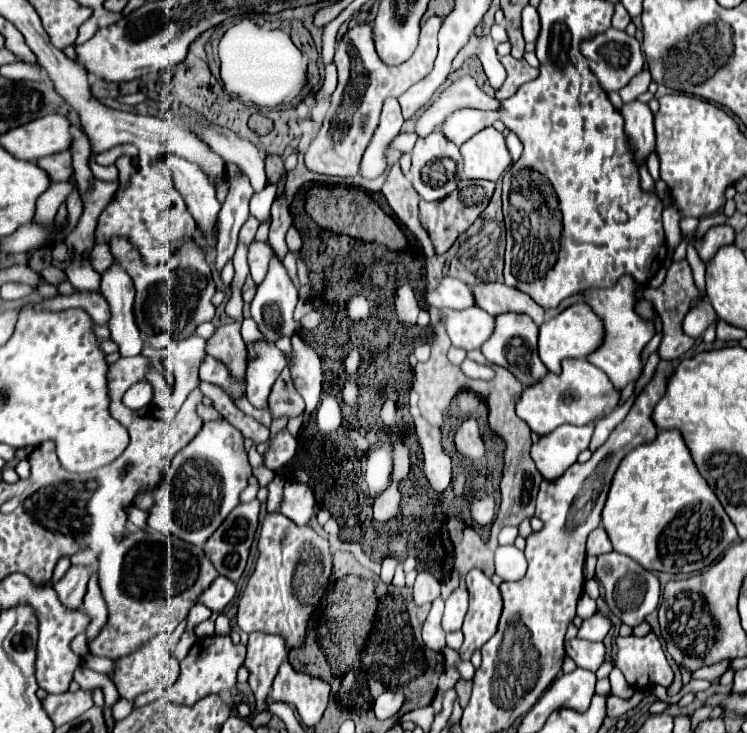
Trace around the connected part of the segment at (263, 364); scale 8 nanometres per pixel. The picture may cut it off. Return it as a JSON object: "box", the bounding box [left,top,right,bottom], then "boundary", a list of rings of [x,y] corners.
{"box":[246,343,284,409],"boundary":[[[256,343],[248,349],[256,353],[256,359],[252,359],[246,369],[248,401],[256,409],[266,409],[270,389],[284,369],[284,355],[270,343]]]}

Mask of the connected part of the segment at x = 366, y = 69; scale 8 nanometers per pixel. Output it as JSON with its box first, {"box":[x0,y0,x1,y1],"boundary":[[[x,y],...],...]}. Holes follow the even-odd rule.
{"box":[304,17,444,177],"boundary":[[[442,17],[426,19],[422,25],[422,31],[420,31],[418,49],[406,63],[402,63],[398,67],[390,67],[380,61],[380,57],[376,55],[376,49],[374,49],[374,41],[372,41],[372,27],[368,23],[350,27],[344,33],[344,37],[338,41],[336,55],[334,55],[334,63],[338,67],[338,87],[332,93],[332,103],[324,117],[324,125],[322,125],[318,137],[314,139],[314,143],[310,145],[308,153],[304,155],[306,167],[310,171],[330,175],[330,177],[348,177],[348,175],[358,173],[360,159],[374,135],[374,129],[378,127],[380,109],[382,109],[382,103],[386,101],[386,97],[400,97],[404,91],[408,91],[414,83],[418,83],[432,71],[436,51],[438,51],[436,35],[438,35],[442,23],[444,23]],[[362,115],[368,117],[368,125],[364,131],[358,127],[358,119]]]}

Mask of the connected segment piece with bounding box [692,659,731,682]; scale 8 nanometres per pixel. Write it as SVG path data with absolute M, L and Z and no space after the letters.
M725 659L711 666L704 666L692 673L692 679L705 678L710 682L720 678L729 668L731 659Z

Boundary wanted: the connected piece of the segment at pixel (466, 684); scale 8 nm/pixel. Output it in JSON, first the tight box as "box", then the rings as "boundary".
{"box":[455,679,472,708],"boundary":[[[460,679],[460,681],[456,683],[455,689],[459,697],[460,705],[464,708],[468,704],[472,693],[472,681]]]}

